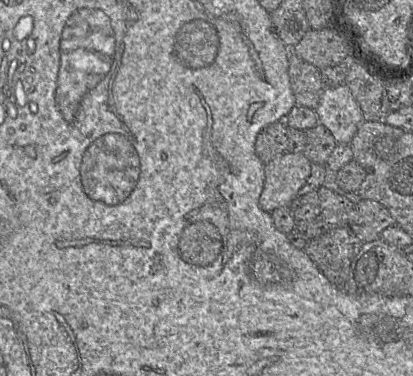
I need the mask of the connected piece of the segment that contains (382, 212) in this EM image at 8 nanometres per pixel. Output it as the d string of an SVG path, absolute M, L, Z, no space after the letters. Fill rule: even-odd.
M361 199L355 208L355 221L349 229L362 243L380 239L387 227L395 225L394 218L382 204L369 199Z

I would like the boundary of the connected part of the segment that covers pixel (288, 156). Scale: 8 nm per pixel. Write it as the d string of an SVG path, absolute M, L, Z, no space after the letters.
M284 152L265 164L260 208L271 213L279 207L288 207L306 183L311 164L303 153L293 152Z

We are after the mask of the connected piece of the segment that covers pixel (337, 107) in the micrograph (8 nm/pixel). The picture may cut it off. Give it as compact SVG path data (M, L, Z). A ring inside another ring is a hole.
M346 84L324 88L314 110L318 122L330 131L338 144L350 144L363 122L361 109Z

